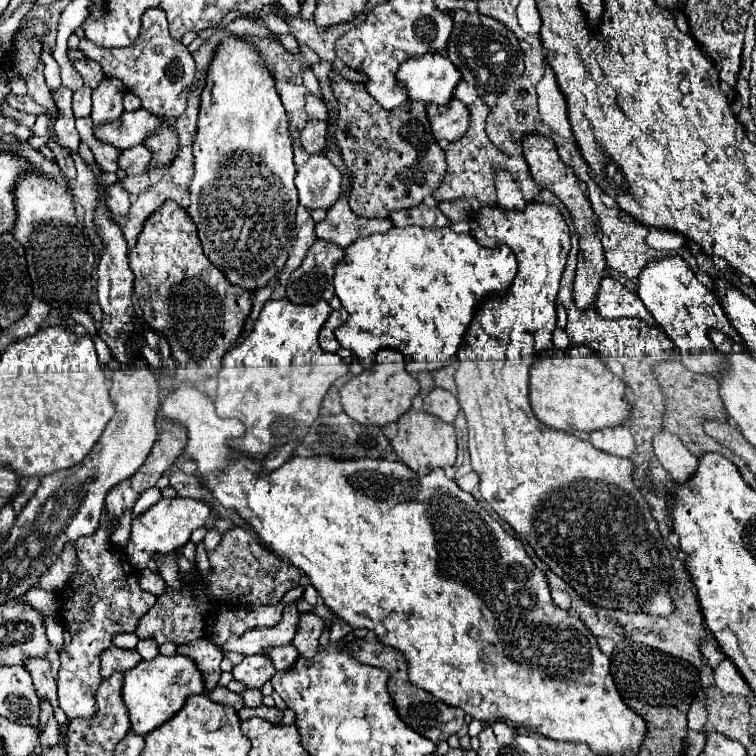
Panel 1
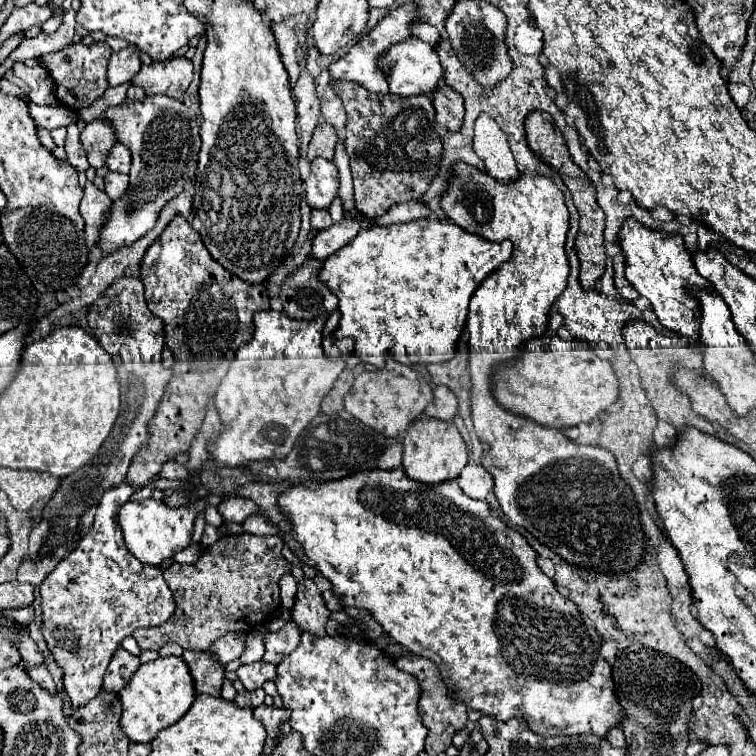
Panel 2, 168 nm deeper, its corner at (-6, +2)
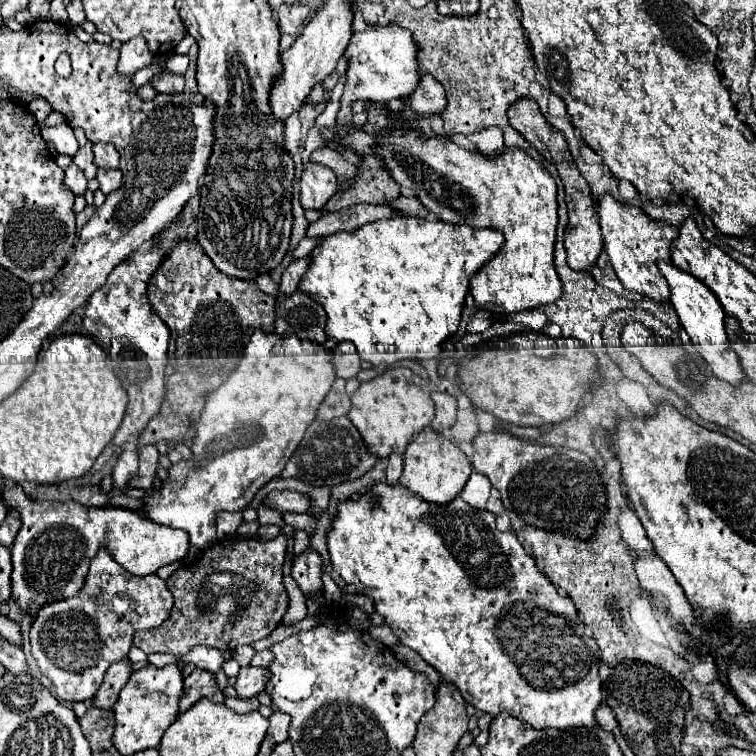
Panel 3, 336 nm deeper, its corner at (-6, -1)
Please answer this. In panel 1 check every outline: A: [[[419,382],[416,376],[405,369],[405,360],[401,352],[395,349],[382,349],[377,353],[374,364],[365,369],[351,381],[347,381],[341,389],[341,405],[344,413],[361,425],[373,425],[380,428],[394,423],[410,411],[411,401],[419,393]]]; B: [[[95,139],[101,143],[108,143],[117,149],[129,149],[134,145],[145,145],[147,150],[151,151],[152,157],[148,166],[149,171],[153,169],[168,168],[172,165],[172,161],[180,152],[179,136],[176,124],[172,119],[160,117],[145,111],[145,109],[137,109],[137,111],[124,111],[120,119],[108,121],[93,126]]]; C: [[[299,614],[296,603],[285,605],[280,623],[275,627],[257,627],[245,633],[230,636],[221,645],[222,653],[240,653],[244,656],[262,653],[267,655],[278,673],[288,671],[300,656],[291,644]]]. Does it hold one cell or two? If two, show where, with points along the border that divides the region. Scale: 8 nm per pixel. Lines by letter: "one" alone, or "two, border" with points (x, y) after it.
A: one
B: two, border (162, 118), (160, 124), (142, 144)
C: two, border (290, 644), (268, 646), (261, 652)

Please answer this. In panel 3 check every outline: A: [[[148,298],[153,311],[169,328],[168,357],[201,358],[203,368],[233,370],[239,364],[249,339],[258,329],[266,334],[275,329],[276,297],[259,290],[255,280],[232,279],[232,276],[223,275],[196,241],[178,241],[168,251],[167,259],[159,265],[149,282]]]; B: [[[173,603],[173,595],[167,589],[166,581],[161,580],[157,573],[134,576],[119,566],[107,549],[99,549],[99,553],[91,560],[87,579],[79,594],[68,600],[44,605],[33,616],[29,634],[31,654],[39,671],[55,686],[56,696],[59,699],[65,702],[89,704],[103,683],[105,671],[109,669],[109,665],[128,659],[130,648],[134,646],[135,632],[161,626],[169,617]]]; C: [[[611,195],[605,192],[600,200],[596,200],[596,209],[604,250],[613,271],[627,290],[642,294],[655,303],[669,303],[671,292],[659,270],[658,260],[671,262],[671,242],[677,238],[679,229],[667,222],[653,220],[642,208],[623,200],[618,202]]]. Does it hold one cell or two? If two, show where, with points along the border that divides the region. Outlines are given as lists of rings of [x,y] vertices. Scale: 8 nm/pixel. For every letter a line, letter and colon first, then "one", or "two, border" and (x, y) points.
A: one
B: one
C: one

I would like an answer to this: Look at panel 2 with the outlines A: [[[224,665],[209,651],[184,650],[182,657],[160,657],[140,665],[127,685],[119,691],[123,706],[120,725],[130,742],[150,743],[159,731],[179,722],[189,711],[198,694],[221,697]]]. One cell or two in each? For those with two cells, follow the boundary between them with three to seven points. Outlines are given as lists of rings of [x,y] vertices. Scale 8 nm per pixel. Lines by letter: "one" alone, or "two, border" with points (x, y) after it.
A: two, border (182, 657), (194, 682), (194, 689), (198, 693)

